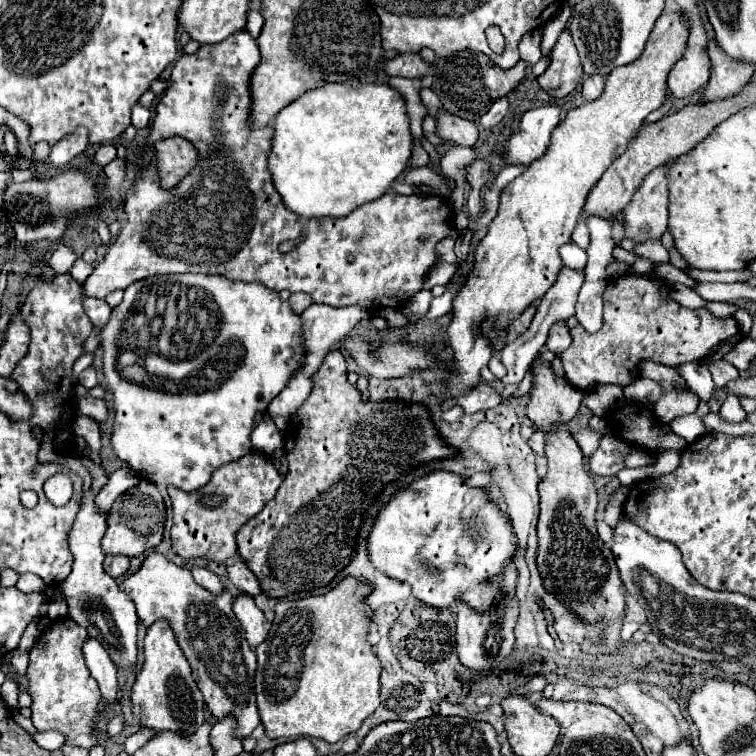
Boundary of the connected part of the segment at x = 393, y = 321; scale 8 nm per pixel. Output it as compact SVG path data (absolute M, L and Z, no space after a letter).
M386 307L379 310L378 315L384 318L389 328L404 327L408 325L408 319L402 315L400 309Z

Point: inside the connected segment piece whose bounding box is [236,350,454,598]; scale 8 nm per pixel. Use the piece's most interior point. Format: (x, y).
(306, 533)

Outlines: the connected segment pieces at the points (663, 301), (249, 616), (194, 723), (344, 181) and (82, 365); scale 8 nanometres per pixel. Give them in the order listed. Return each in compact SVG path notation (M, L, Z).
M626 274L622 278L610 278L604 290L604 326L590 334L584 326L576 324L570 330L572 344L560 358L568 382L580 390L596 384L628 386L634 382L640 360L652 358L666 366L698 362L710 354L712 346L736 332L738 324L734 318L716 318L706 308L688 310L680 306L670 298L668 282L652 276Z
M240 592L234 598L232 610L234 610L236 618L240 620L244 632L246 632L246 642L250 646L258 646L260 642L264 642L264 638L268 634L268 628L270 628L270 622L266 622L264 612L254 604L254 598Z
M158 620L154 622L144 638L144 666L136 678L136 684L132 688L132 710L134 714L140 718L140 726L148 726L154 728L156 732L162 730L172 730L180 736L192 736L200 724L204 722L204 698L202 692L198 690L194 676L192 676L192 668L184 656L184 652L180 650L180 646L176 644L176 636L168 624L168 620Z
M326 84L296 98L272 122L274 138L268 152L268 168L274 188L288 210L304 218L346 216L364 202L380 198L402 174L412 154L412 136L404 98L388 84L366 84L352 88L346 84Z
M93 353L82 354L73 365L73 383L78 384L78 377L82 371L92 365Z

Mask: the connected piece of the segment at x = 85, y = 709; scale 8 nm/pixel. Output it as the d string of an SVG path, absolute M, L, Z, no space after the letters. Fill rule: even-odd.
M68 618L54 620L48 632L40 634L38 642L29 652L26 677L30 682L28 694L32 696L32 722L40 732L56 730L64 734L66 746L92 748L98 740L98 720L102 716L104 698L96 678L92 678L84 654L82 642L88 632L80 624Z

